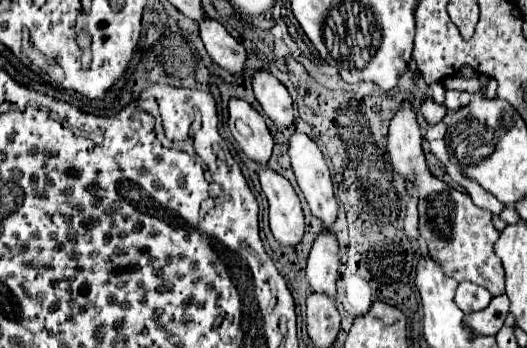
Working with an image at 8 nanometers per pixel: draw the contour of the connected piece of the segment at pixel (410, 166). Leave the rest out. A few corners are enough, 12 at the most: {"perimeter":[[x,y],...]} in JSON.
{"perimeter":[[409,103],[391,121],[393,169],[419,191],[419,233],[457,283],[503,295],[499,231],[427,169]]}

